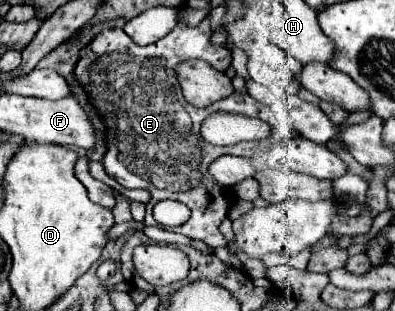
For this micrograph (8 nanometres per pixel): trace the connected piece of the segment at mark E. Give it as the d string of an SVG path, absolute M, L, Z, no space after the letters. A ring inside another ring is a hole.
M204 19L194 29L188 25L176 25L172 33L162 37L158 43L146 47L136 45L124 33L124 29L108 29L104 33L112 33L112 39L108 39L108 45L104 47L106 51L96 51L94 47L88 47L94 51L94 55L82 55L74 73L84 89L90 93L90 101L106 119L106 173L128 189L148 189L152 193L152 199L146 205L146 225L156 225L152 217L152 207L158 201L182 201L184 205L188 205L192 215L188 223L176 227L176 233L204 241L212 249L226 247L228 243L220 233L220 223L226 219L230 205L214 205L214 197L218 195L220 187L218 183L214 183L214 179L210 179L208 165L212 163L212 159L218 159L222 155L254 157L266 151L270 143L284 139L284 133L276 131L278 121L268 113L266 105L258 101L242 101L236 93L228 101L218 101L206 109L198 109L184 99L174 73L174 65L186 59L204 59L212 63L214 69L224 73L232 61L232 55L226 47L216 47L210 43L208 19ZM218 111L262 119L274 127L274 135L264 141L242 141L228 147L210 145L200 137L200 127L206 117Z

